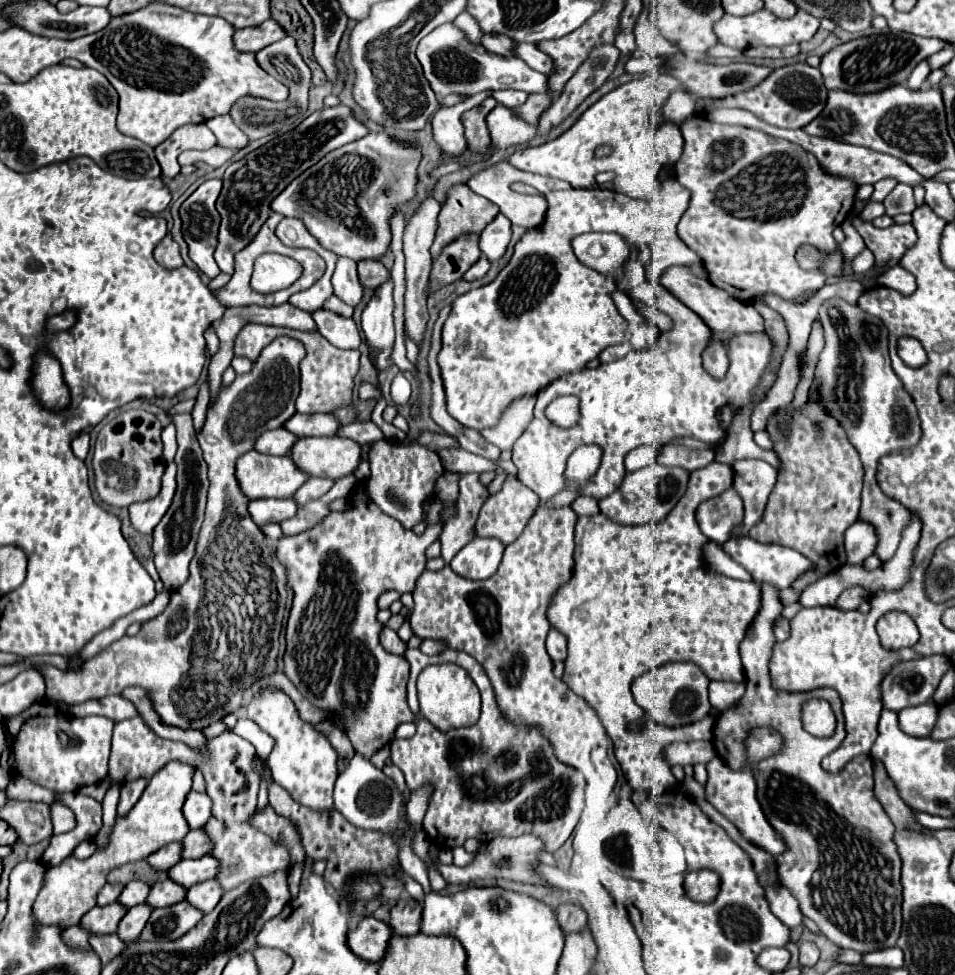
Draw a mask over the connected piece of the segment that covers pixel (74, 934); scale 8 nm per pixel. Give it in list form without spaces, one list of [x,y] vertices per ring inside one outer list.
[[[74,925],[66,930],[62,934],[64,942],[68,946],[77,947],[79,950],[89,950],[91,946],[88,942],[89,934],[87,931],[83,930],[80,925]]]

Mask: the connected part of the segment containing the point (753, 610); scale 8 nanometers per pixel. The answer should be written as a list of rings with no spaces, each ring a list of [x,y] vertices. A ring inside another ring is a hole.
[[[720,462],[694,470],[690,474],[688,492],[680,498],[676,508],[660,522],[618,524],[606,518],[602,512],[592,516],[580,516],[574,530],[572,578],[564,586],[560,586],[560,592],[556,592],[548,602],[548,622],[568,640],[564,682],[570,686],[572,692],[582,696],[598,712],[600,722],[604,724],[608,736],[614,742],[616,760],[630,784],[632,793],[650,790],[656,786],[674,786],[676,778],[664,758],[664,748],[672,742],[710,740],[716,722],[712,716],[706,716],[704,720],[700,720],[700,724],[692,724],[688,728],[660,728],[658,724],[646,720],[644,730],[632,730],[632,722],[644,720],[644,712],[640,712],[640,706],[634,702],[632,680],[668,662],[698,664],[710,682],[744,682],[746,678],[738,646],[760,612],[762,590],[756,582],[732,580],[710,568],[704,558],[704,546],[708,544],[708,540],[704,538],[694,520],[698,504],[732,488],[732,478],[732,466]]]

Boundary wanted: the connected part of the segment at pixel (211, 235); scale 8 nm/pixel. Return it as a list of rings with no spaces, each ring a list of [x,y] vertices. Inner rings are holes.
[[[206,180],[202,182],[194,194],[190,194],[184,204],[180,206],[180,218],[182,218],[182,232],[184,232],[184,240],[190,248],[190,258],[194,260],[194,264],[198,266],[198,270],[202,274],[206,274],[208,278],[214,278],[220,274],[220,268],[216,268],[214,262],[214,250],[218,244],[218,226],[220,226],[220,214],[216,212],[216,198],[220,194],[222,188],[222,180]]]

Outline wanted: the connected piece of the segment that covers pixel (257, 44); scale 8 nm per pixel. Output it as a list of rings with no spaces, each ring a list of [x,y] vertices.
[[[266,20],[260,26],[236,30],[234,44],[240,52],[258,52],[286,36],[286,30],[276,20]]]

